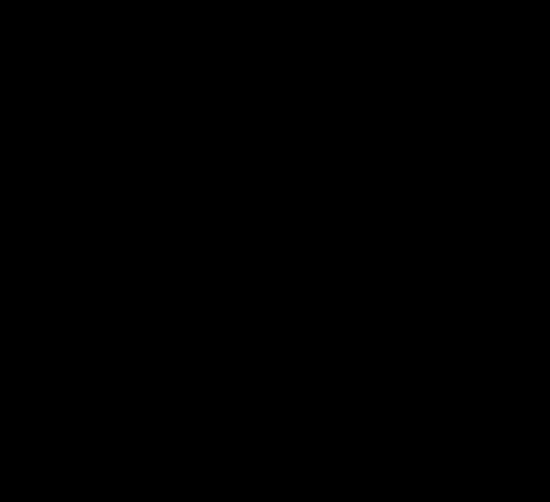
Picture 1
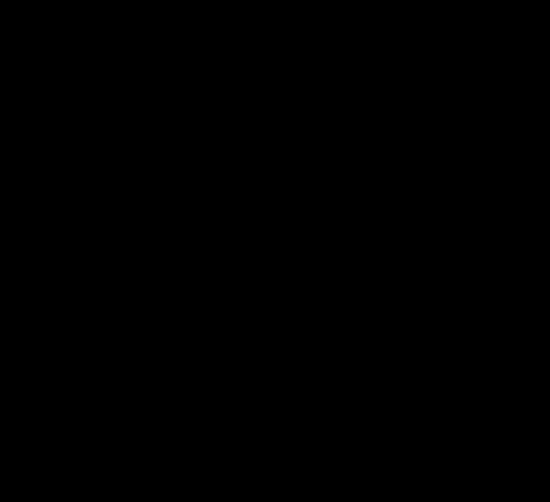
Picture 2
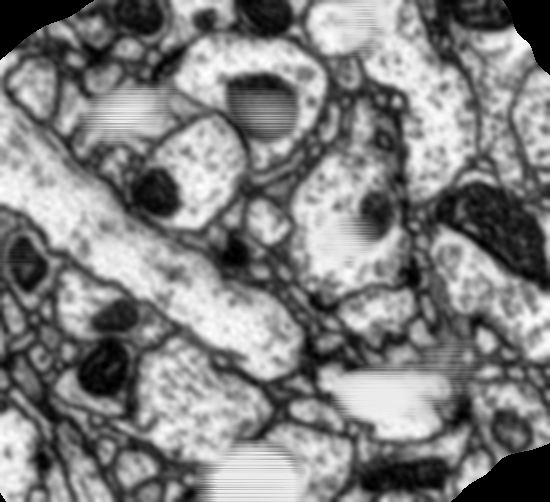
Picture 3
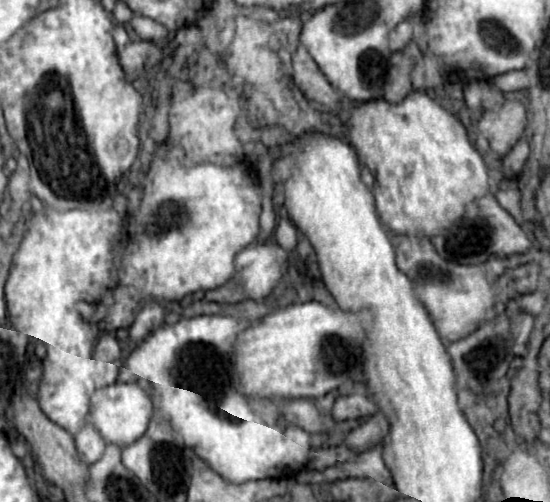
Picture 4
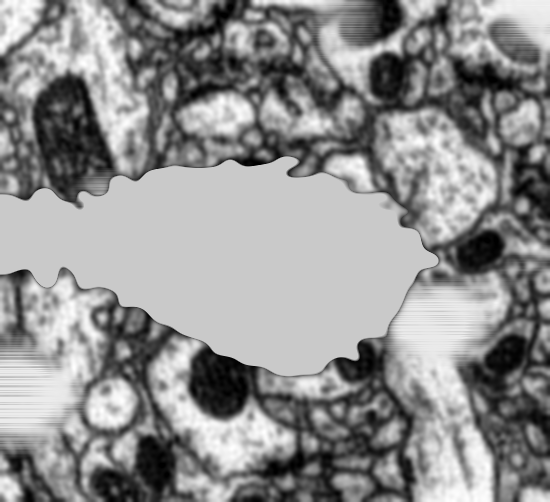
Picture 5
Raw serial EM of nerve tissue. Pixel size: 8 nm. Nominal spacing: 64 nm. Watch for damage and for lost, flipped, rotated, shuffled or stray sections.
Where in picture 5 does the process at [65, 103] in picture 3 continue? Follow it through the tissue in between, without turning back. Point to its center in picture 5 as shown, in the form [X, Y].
[388, 472]

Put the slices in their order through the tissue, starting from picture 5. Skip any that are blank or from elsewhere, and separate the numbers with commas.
5, 4, 3

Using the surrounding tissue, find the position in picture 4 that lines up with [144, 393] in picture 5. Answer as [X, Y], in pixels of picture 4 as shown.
[158, 399]

